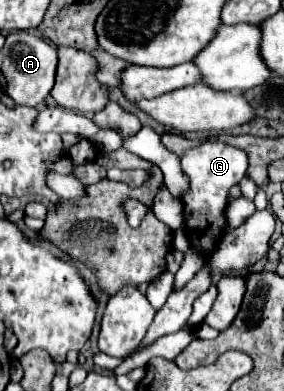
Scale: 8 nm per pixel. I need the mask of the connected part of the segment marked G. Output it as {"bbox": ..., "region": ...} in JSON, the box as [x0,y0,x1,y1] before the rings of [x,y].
{"bbox":[182,141,248,251],"region":[[[206,141],[182,157],[182,169],[190,177],[190,191],[182,195],[184,203],[184,215],[186,215],[186,227],[190,243],[202,251],[212,251],[222,235],[222,229],[226,225],[224,221],[224,209],[228,203],[228,189],[236,185],[248,167],[248,157],[242,153],[242,149],[236,149],[232,145],[220,143],[220,141]]]}

